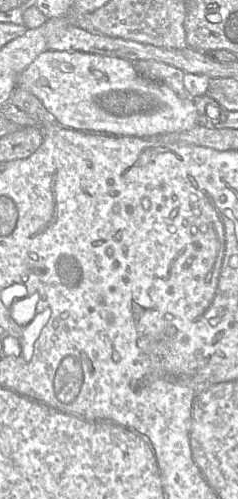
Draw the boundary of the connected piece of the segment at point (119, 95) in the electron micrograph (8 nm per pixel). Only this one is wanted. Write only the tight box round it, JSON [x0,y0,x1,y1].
[16,50,198,137]

